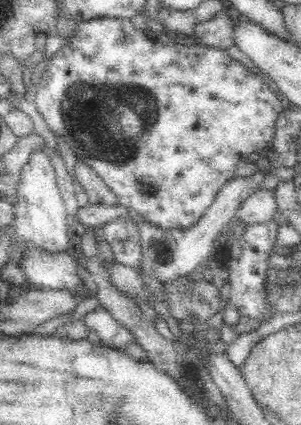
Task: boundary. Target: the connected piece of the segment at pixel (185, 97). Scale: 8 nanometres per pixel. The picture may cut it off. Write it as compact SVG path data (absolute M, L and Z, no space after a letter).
M102 17L77 24L45 66L45 73L41 75L31 95L33 103L42 116L42 123L46 123L56 137L64 141L77 160L84 161L105 182L106 187L117 199L118 205L129 208L141 219L166 231L173 228L182 230L191 228L203 219L213 204L217 192L236 175L235 167L242 160L247 161L250 153L262 153L265 148L272 145L276 137L277 118L285 110L280 96L275 95L269 88L269 80L253 67L246 67L234 61L224 49L199 44L181 45L173 42L163 45L154 37L149 36L148 31L137 30L131 20L125 18Z

